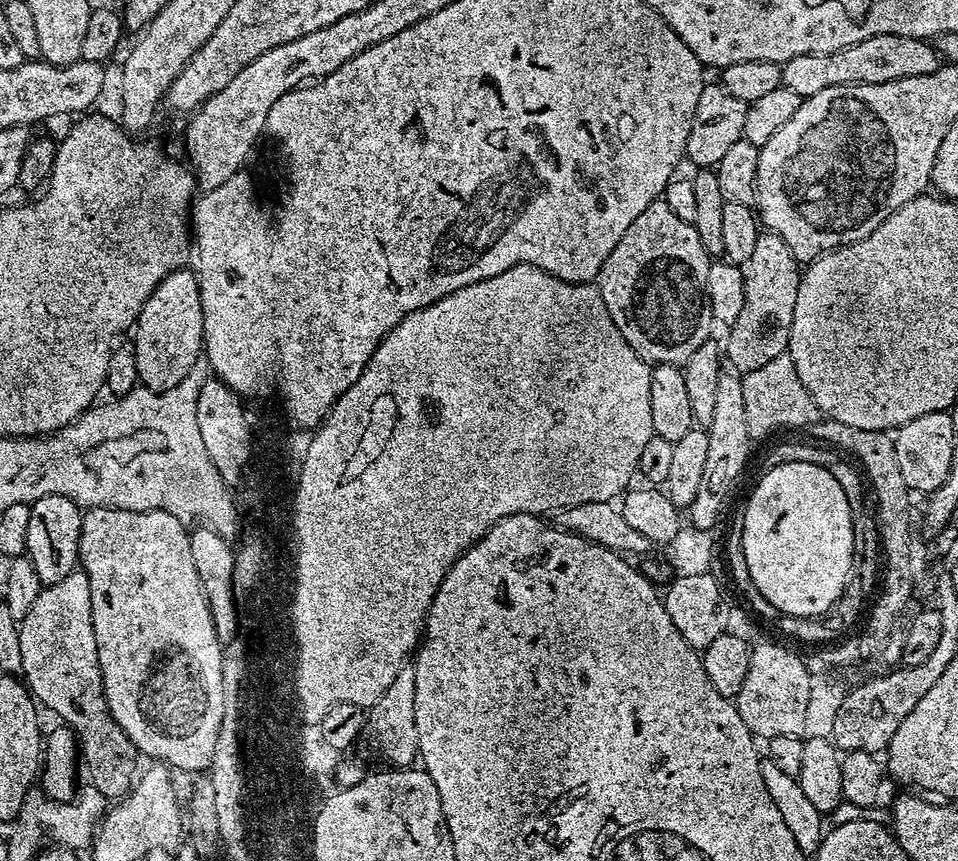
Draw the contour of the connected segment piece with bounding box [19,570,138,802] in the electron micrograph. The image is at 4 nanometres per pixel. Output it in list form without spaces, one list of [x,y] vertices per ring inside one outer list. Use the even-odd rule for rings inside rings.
[[[77,570],[62,578],[62,582],[41,587],[38,598],[34,598],[34,606],[30,606],[26,618],[19,621],[19,625],[22,642],[22,679],[28,685],[29,692],[43,707],[45,704],[60,719],[57,721],[63,722],[75,732],[83,767],[84,764],[88,767],[88,780],[92,783],[89,785],[98,794],[104,794],[109,802],[119,801],[134,787],[138,776],[138,753],[126,730],[122,730],[122,726],[114,722],[104,697],[102,670],[98,666],[98,646],[94,642],[90,584],[84,571]]]

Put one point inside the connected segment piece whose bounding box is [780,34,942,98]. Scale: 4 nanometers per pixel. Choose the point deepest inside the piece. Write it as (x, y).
(886, 57)

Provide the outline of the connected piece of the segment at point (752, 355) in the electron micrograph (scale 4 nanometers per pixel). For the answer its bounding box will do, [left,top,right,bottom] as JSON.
[722,231,802,374]

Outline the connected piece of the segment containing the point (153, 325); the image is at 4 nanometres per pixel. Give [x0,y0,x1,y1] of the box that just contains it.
[133,268,203,393]

